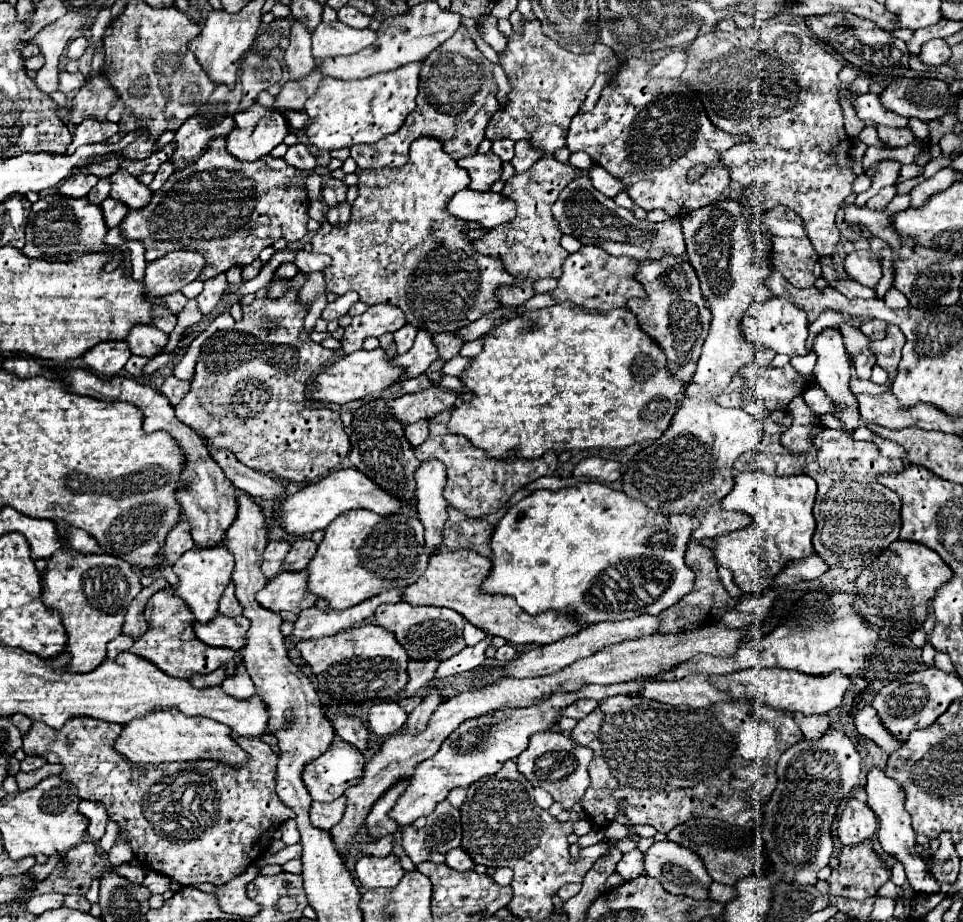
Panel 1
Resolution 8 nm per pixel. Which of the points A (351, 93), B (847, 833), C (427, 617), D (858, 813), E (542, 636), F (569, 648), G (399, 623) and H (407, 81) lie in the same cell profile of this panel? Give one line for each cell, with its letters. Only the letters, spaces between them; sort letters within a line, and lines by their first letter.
A H
B D
C G
E
F

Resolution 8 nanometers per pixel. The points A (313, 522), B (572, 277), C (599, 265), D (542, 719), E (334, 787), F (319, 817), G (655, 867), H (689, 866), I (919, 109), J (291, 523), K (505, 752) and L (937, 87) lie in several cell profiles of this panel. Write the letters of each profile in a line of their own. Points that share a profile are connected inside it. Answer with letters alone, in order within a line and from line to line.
A J
B C
D K
E
F
G H
I L

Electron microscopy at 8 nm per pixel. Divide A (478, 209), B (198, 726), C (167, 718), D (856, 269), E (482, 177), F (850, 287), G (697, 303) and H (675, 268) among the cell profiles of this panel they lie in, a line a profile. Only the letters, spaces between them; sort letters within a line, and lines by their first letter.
A
B C
D
E
F
G H

